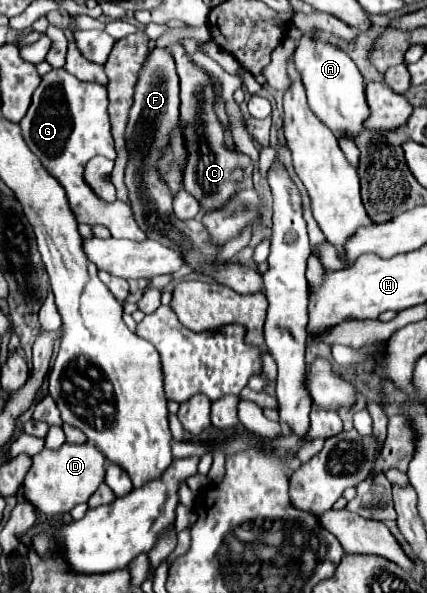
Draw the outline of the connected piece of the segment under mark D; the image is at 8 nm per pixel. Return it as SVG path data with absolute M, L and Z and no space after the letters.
M63 444L57 450L43 448L33 456L33 466L23 480L23 498L41 514L67 514L75 504L83 504L105 478L105 456L91 444Z

